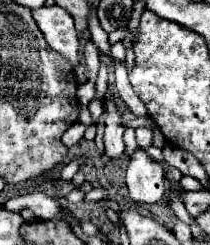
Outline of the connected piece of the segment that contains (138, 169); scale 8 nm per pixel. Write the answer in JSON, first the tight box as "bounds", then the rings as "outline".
{"bounds":[127,148,165,204],"outline":[[[137,148],[127,166],[127,188],[133,202],[155,204],[165,194],[165,176],[159,162],[151,160],[143,148]]]}

